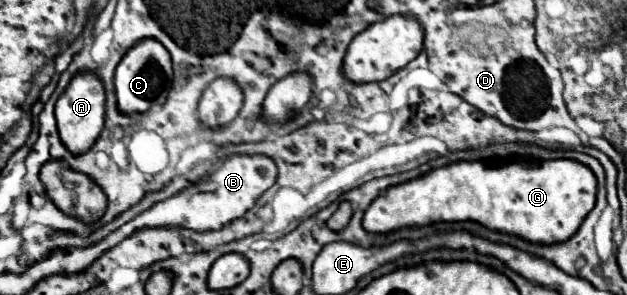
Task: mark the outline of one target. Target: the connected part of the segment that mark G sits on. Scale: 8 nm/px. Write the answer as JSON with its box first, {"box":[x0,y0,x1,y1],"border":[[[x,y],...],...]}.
{"box":[362,160,596,244],"border":[[[531,160],[528,166],[524,162],[512,164],[488,164],[488,162],[456,162],[446,168],[432,170],[416,180],[388,188],[384,196],[378,196],[368,210],[364,212],[362,226],[370,234],[386,234],[400,228],[430,226],[436,222],[478,222],[492,232],[514,234],[526,242],[534,244],[558,244],[566,242],[576,234],[586,214],[594,208],[596,202],[596,178],[594,174],[574,162],[574,160]]]}

